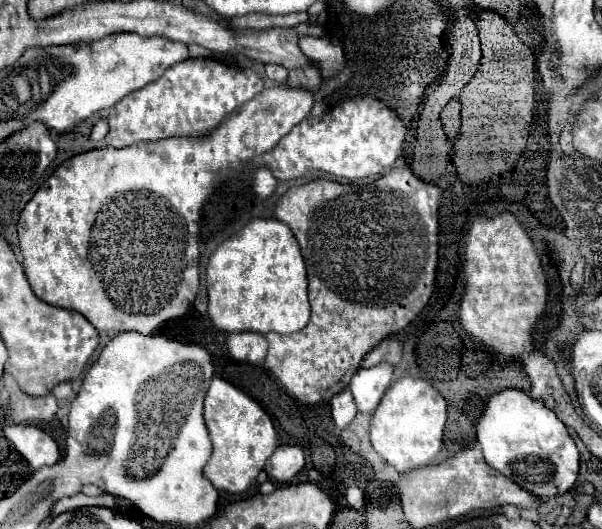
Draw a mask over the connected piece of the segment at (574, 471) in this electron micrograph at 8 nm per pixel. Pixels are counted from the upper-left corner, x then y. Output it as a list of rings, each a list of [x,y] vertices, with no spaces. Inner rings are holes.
[[[504,389],[490,397],[486,411],[476,423],[476,437],[478,437],[478,443],[482,445],[484,459],[490,467],[498,469],[508,479],[512,479],[514,483],[518,483],[520,487],[524,487],[526,491],[530,491],[532,495],[536,495],[540,499],[548,499],[548,497],[570,491],[578,479],[580,457],[578,457],[574,439],[566,431],[566,425],[542,401],[530,399],[520,389]]]

